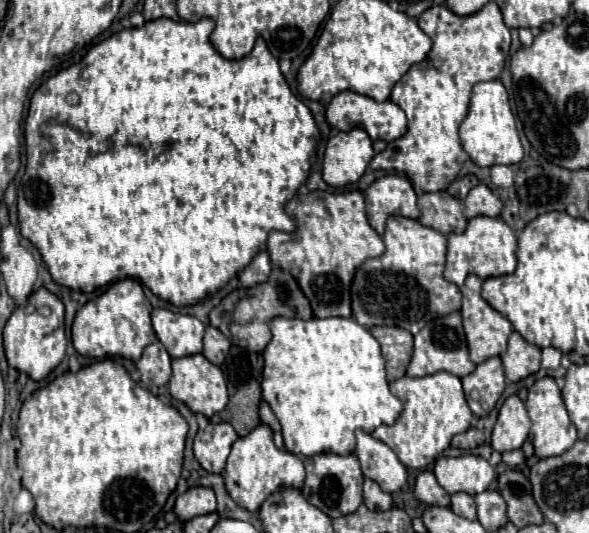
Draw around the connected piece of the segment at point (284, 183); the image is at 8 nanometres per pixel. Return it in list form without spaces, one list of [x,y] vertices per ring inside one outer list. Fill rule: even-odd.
[[[160,18],[146,22],[142,28],[116,32],[92,46],[78,64],[72,64],[56,76],[50,76],[34,92],[24,122],[28,162],[18,198],[18,224],[22,236],[28,238],[42,254],[56,284],[90,294],[112,282],[134,278],[148,286],[158,298],[174,306],[192,306],[206,300],[206,296],[216,294],[234,276],[238,276],[242,268],[246,268],[246,264],[250,264],[250,260],[262,250],[270,232],[294,232],[296,224],[286,214],[284,206],[296,196],[300,184],[304,184],[310,174],[310,156],[320,132],[308,106],[288,88],[278,68],[278,60],[268,52],[262,38],[256,40],[254,50],[248,56],[240,60],[226,60],[210,44],[210,32],[210,18],[202,18],[194,24]]]

